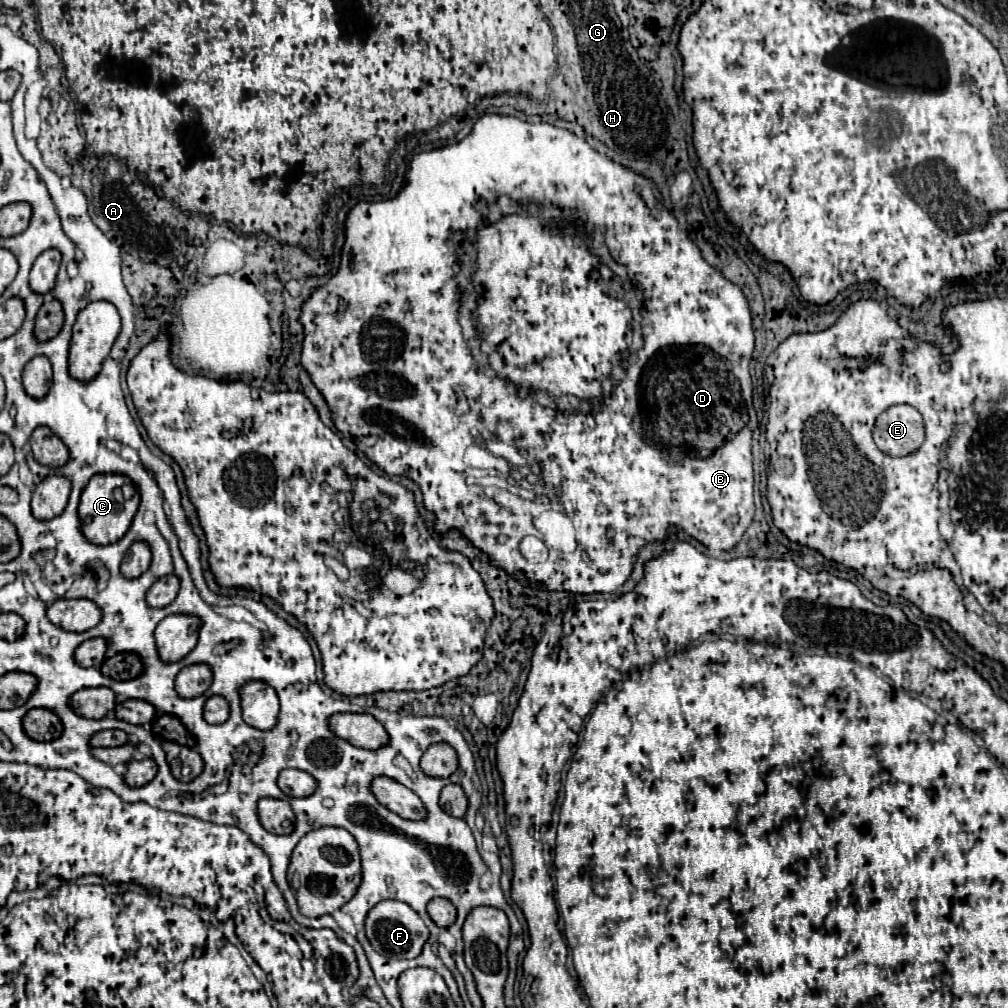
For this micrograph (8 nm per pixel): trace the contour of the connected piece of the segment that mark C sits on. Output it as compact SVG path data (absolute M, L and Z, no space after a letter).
M94 474L88 482L88 486L84 488L82 496L80 496L80 506L78 506L78 514L80 514L80 528L82 534L94 542L94 544L112 544L116 540L120 540L126 530L132 524L132 518L138 510L140 498L130 498L126 500L122 496L122 484L128 478L122 474Z

